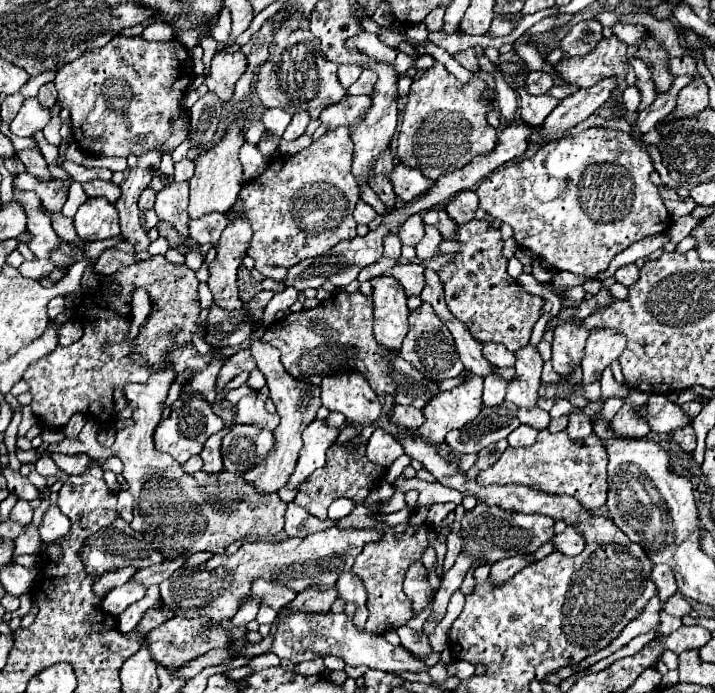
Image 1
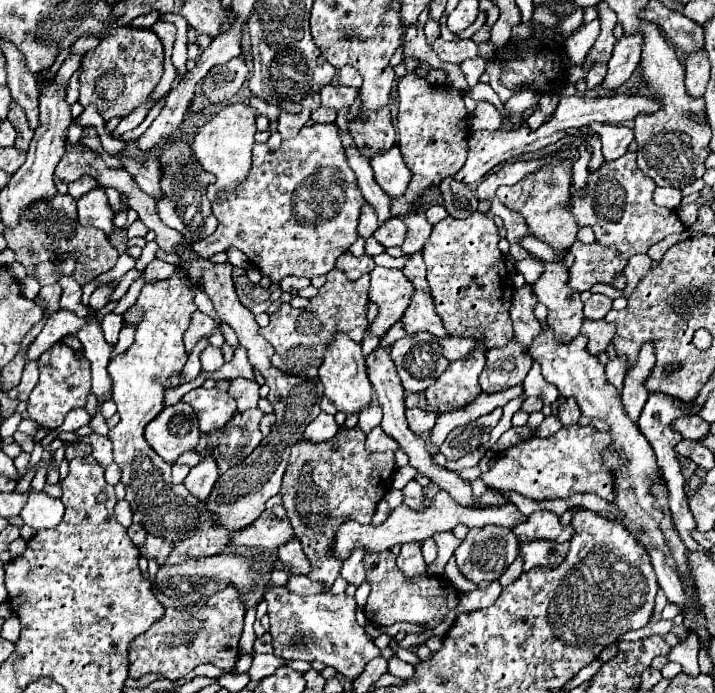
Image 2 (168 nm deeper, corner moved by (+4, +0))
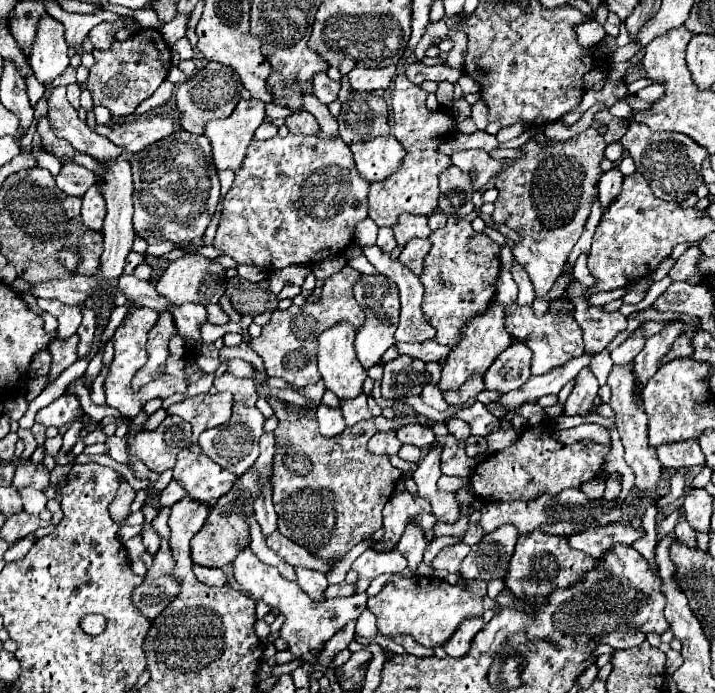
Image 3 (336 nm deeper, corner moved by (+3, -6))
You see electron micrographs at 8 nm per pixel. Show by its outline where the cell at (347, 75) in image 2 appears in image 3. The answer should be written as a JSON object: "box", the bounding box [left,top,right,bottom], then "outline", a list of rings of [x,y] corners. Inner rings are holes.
{"box":[349,66,395,92],"outline":[[[387,66],[387,68],[355,68],[349,72],[349,80],[351,80],[351,88],[357,92],[373,92],[379,88],[387,88],[395,76],[395,66]]]}

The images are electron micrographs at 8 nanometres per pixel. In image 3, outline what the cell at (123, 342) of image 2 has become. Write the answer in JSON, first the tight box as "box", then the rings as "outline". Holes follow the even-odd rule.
{"box":[106,435,128,464],"outline":[[[116,435],[110,436],[107,439],[106,445],[111,458],[119,463],[128,464],[127,447],[124,439]]]}

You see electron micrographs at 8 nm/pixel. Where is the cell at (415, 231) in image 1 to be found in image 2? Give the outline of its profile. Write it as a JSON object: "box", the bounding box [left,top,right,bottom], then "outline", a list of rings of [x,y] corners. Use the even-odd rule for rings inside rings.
{"box":[374,216,406,248],"outline":[[[394,216],[390,218],[384,226],[380,226],[376,232],[374,232],[374,238],[384,246],[384,248],[390,248],[390,246],[400,246],[406,238],[406,224],[402,218]]]}

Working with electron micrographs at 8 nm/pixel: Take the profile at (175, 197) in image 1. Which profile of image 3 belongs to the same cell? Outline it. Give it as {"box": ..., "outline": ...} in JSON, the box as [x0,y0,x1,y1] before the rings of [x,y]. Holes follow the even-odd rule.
{"box":[45,86,133,160],"outline":[[[65,86],[51,88],[45,92],[49,112],[47,120],[51,122],[51,130],[55,132],[57,138],[67,140],[77,152],[93,156],[95,160],[105,160],[105,158],[117,158],[121,154],[133,156],[131,152],[121,152],[121,148],[109,144],[103,136],[97,136],[93,130],[87,128],[83,120],[79,120],[77,110],[67,102],[65,98]]]}

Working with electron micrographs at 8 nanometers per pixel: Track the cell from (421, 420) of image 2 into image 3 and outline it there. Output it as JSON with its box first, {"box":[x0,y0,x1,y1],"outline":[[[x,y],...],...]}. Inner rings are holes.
{"box":[397,424,435,448],"outline":[[[413,424],[413,426],[399,428],[397,438],[401,444],[413,444],[417,448],[425,448],[435,440],[435,434],[431,428],[425,428],[421,424]]]}

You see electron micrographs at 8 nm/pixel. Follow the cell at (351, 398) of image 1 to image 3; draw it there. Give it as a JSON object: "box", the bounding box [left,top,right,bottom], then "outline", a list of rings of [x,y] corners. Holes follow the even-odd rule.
{"box":[317,322,367,398],"outline":[[[337,322],[335,326],[323,330],[317,342],[319,342],[319,352],[317,352],[319,372],[323,376],[327,390],[331,390],[339,398],[357,398],[361,394],[361,384],[367,378],[367,372],[365,368],[361,368],[361,362],[357,360],[355,354],[355,346],[353,346],[355,328],[349,322]]]}

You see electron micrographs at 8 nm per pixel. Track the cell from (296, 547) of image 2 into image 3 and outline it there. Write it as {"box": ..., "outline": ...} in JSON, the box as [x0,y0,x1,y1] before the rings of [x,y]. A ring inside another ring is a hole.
{"box":[295,568,327,600],"outline":[[[295,568],[297,572],[297,584],[301,590],[313,598],[313,600],[325,600],[325,590],[327,590],[327,578],[321,572],[313,572],[307,568]]]}

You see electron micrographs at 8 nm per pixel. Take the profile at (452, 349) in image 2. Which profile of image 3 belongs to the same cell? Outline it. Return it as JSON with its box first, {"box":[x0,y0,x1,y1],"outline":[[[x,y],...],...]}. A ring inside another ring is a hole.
{"box":[395,340,451,362],"outline":[[[435,340],[429,342],[421,342],[421,344],[405,344],[405,342],[395,342],[395,348],[399,354],[411,356],[411,358],[419,358],[423,362],[439,362],[441,358],[445,358],[451,348],[449,346],[441,346]]]}

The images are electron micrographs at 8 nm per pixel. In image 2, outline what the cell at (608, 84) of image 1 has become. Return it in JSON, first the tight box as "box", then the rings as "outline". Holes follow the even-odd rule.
{"box":[600,36,640,90],"outline":[[[624,36],[622,40],[618,40],[616,50],[608,62],[608,74],[600,86],[604,90],[616,90],[618,86],[622,86],[636,70],[638,60],[640,60],[640,38]]]}

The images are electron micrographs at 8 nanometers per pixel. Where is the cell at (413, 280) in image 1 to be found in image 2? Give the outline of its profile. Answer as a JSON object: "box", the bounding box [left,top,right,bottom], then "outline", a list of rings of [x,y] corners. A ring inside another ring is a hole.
{"box":[368,266,414,338],"outline":[[[376,266],[370,272],[370,278],[372,280],[368,296],[372,302],[378,304],[378,316],[370,328],[376,336],[382,338],[388,332],[388,328],[402,318],[404,310],[412,302],[414,286],[412,282],[408,282],[404,272],[396,268]]]}

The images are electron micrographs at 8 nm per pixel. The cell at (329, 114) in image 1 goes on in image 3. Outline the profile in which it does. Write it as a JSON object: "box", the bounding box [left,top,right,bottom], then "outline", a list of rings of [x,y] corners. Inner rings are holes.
{"box":[313,72,339,104],"outline":[[[319,72],[313,76],[313,94],[323,102],[323,104],[329,104],[337,98],[339,94],[339,82],[331,80],[325,72]]]}

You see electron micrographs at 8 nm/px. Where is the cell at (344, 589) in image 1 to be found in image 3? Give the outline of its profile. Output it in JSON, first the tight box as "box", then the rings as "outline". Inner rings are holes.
{"box":[353,548,407,580],"outline":[[[369,548],[353,562],[353,570],[359,574],[359,578],[369,578],[369,580],[381,574],[399,574],[405,568],[407,568],[407,558],[397,550],[375,552]]]}

